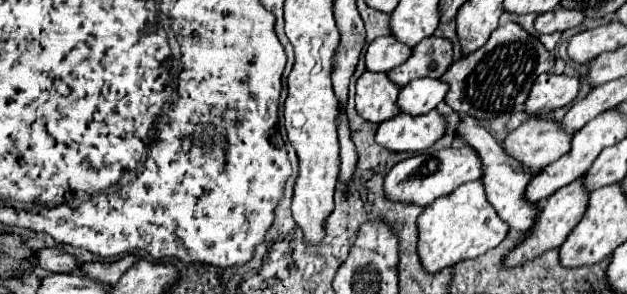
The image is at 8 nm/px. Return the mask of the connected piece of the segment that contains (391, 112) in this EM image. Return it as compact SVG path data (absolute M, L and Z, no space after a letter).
M364 71L356 83L356 111L362 119L370 123L382 123L396 117L400 109L396 107L396 95L400 87L388 81L386 73Z

